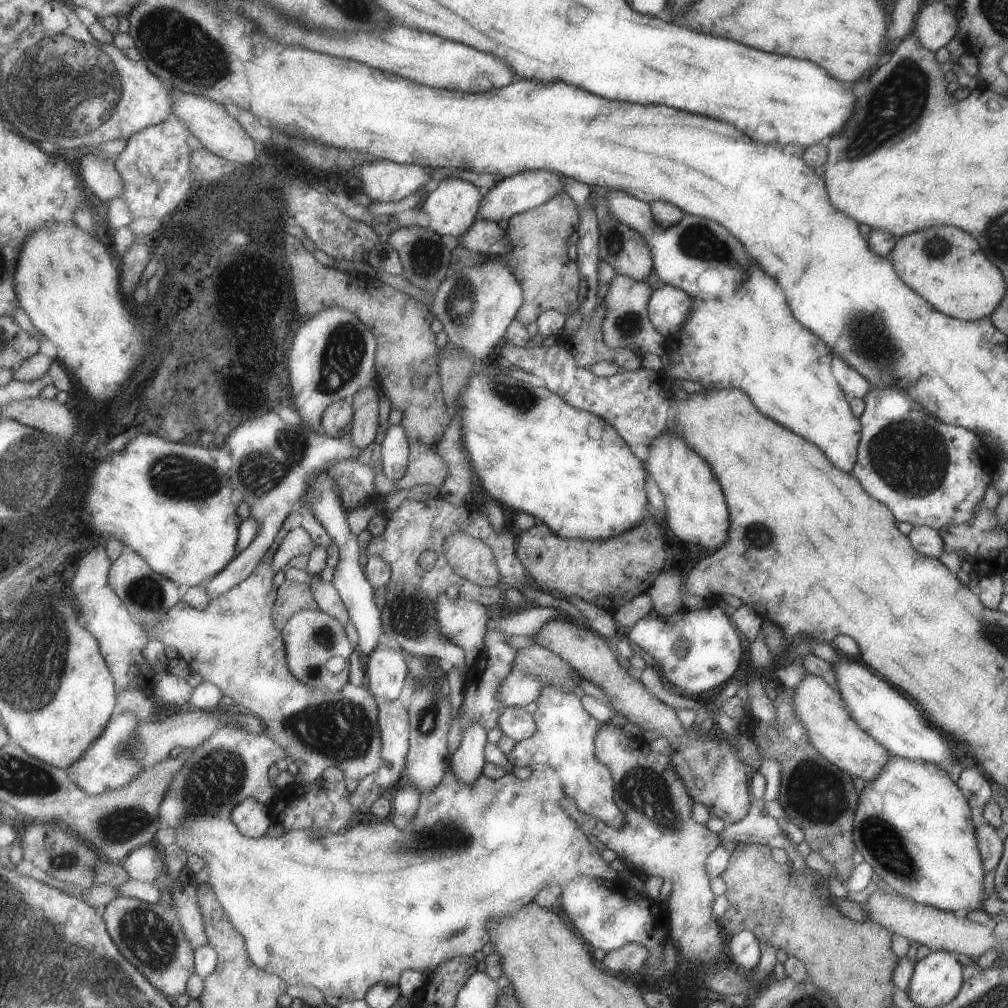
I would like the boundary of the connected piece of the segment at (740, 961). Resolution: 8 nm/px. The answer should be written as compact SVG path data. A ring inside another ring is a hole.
M738 931L728 937L728 963L740 970L752 970L761 959L762 946L750 931Z

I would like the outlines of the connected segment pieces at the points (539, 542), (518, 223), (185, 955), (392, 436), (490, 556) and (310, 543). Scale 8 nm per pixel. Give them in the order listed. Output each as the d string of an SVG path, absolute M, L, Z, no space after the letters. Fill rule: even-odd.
M649 514L642 523L624 531L623 534L606 540L567 539L554 532L546 523L537 521L529 530L519 536L517 556L536 582L547 591L568 597L582 597L584 600L608 609L610 612L628 604L638 595L646 593L664 568L664 532L658 522Z
M568 192L511 218L508 232L515 249L504 258L525 288L527 303L518 316L525 325L538 322L540 315L548 309L558 309L570 316L580 305L580 265L570 258L571 244L568 242L576 232L580 233L582 223L581 206Z
M118 897L103 909L104 918L107 920L109 931L119 944L120 950L128 960L132 960L138 968L155 984L166 996L179 997L188 992L188 982L196 972L196 952L191 940L184 930L179 910L175 902L170 905L164 903L147 903L135 897Z
M403 424L390 426L382 438L385 471L394 480L403 479L411 463L411 440Z
M457 532L447 540L451 565L464 578L482 586L501 581L501 570L494 549L468 533Z
M300 526L291 529L276 551L272 559L272 566L274 566L276 573L280 572L288 567L293 558L300 555L311 555L317 546L317 542L307 528Z

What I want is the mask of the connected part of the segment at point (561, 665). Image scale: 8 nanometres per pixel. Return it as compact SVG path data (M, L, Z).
M536 643L519 650L512 672L499 688L497 697L506 708L525 707L530 706L532 702L538 702L543 688L548 685L565 686L568 691L572 690L580 695L584 695L584 690L581 688L583 680L584 678L581 674L562 656Z

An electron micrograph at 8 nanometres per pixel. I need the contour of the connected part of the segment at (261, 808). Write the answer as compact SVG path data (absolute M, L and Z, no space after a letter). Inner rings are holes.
M254 797L239 804L231 818L247 837L254 838L264 838L276 823L271 807Z

